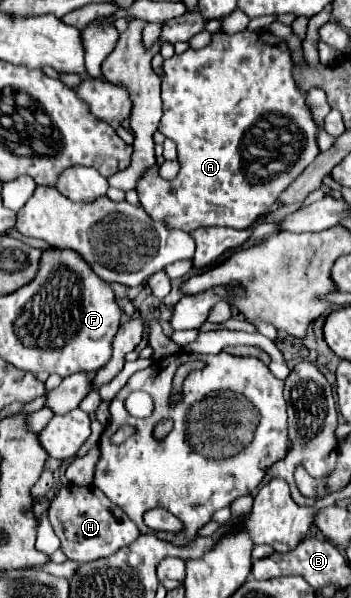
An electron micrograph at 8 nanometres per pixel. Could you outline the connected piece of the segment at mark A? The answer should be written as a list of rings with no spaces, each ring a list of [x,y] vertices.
[[[240,31],[234,35],[226,35],[226,33],[216,33],[212,37],[212,43],[206,45],[204,49],[188,49],[182,55],[172,55],[170,59],[164,59],[162,63],[162,101],[164,101],[164,117],[160,121],[160,133],[164,133],[165,137],[172,139],[178,147],[178,161],[180,161],[180,173],[174,181],[164,181],[159,175],[159,167],[151,167],[144,173],[144,177],[140,179],[136,191],[140,197],[140,205],[146,211],[146,215],[154,221],[162,221],[168,229],[182,229],[182,231],[194,231],[200,225],[208,227],[208,225],[224,225],[224,227],[232,227],[232,229],[246,229],[256,217],[260,217],[262,213],[266,213],[274,201],[278,199],[278,195],[306,169],[306,165],[310,165],[316,155],[320,153],[318,143],[316,143],[316,123],[312,119],[312,113],[302,97],[302,93],[298,91],[294,77],[292,77],[292,61],[290,61],[290,53],[288,47],[282,39],[270,35],[270,33],[256,33],[256,31]]]

